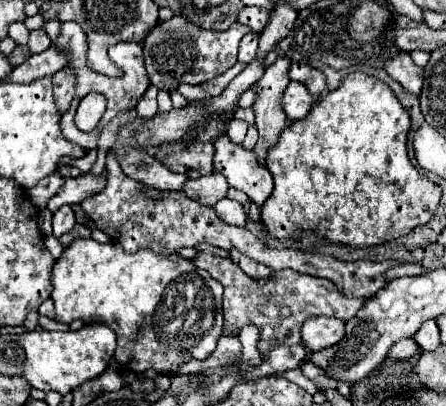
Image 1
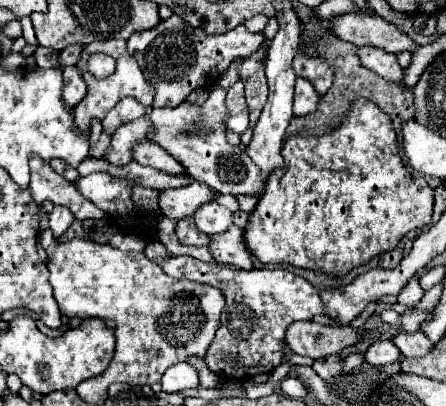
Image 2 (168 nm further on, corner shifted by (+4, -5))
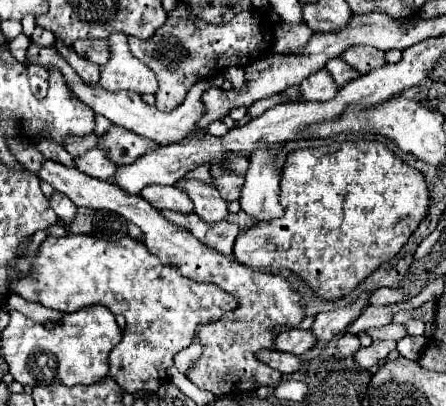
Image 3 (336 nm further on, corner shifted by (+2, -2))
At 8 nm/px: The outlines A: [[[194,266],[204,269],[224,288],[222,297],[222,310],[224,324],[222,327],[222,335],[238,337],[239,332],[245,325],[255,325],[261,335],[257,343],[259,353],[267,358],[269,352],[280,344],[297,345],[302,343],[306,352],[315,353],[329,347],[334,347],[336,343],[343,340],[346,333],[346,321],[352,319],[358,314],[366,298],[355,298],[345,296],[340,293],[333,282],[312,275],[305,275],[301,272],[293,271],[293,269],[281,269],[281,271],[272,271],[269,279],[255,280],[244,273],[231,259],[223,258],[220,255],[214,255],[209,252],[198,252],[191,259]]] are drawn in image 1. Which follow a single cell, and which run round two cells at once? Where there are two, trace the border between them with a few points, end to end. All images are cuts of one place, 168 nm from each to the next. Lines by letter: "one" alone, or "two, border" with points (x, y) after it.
A: two, border (345, 321), (332, 316), (310, 316), (300, 325), (300, 338), (302, 342)

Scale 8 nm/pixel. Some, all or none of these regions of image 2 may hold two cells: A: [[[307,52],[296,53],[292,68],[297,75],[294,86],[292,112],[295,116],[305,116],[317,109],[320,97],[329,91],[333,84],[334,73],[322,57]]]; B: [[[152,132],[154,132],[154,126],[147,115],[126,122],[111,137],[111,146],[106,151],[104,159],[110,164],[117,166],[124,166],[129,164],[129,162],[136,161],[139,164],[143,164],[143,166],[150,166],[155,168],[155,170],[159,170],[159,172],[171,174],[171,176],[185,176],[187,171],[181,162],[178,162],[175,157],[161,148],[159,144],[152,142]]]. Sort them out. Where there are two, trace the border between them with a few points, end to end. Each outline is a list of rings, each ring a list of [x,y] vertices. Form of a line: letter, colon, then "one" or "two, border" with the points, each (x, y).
A: two, border (298, 78), (304, 77), (320, 96)
B: two, border (151, 141), (140, 141), (132, 149), (132, 160)

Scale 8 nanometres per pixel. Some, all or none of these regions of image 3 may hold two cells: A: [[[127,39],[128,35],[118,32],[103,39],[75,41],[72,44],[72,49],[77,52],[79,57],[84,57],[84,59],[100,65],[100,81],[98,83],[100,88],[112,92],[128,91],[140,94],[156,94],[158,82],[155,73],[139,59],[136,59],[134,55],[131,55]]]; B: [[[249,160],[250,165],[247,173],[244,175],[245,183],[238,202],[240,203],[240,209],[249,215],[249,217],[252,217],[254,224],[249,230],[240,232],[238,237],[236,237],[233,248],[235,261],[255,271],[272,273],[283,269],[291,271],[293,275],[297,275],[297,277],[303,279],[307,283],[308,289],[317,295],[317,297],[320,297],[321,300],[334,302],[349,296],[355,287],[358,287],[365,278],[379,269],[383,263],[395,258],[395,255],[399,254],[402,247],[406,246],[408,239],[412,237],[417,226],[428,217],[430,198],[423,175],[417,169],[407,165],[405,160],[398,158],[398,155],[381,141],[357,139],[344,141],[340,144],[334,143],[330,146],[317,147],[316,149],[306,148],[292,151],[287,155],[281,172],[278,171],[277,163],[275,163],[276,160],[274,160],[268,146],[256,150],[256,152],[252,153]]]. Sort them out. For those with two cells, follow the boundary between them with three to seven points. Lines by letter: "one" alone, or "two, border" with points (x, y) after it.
A: two, border (107, 38), (109, 59), (100, 66)
B: two, border (280, 172), (278, 202), (283, 209), (283, 213), (279, 217), (254, 224)

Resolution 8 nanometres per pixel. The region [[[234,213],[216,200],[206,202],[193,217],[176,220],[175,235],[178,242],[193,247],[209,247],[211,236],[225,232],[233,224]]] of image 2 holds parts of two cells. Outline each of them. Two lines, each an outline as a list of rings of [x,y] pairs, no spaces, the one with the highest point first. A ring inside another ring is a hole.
[[[212,200],[212,202],[206,202],[196,210],[193,221],[200,232],[208,236],[214,236],[225,232],[231,225],[234,225],[233,216],[234,213],[226,206]]]
[[[189,216],[176,220],[175,235],[179,243],[187,246],[209,247],[211,241],[211,236],[200,232],[194,224],[193,217]]]

